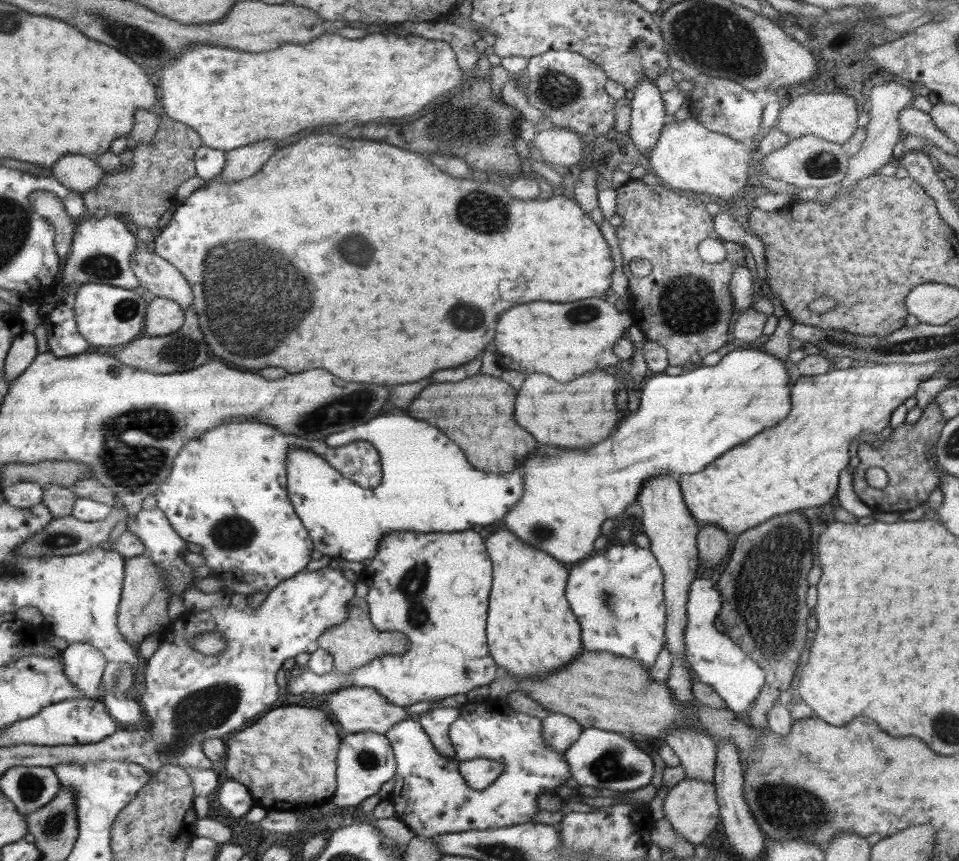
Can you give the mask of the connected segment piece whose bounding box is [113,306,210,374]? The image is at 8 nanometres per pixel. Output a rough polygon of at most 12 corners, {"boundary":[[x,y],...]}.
{"boundary":[[192,306],[167,336],[141,335],[114,358],[141,371],[202,366],[208,343]]}

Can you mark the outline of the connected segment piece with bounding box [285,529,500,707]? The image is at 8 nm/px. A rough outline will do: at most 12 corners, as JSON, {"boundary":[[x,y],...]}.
{"boundary":[[478,530],[389,532],[361,580],[409,638],[350,674],[287,675],[292,699],[372,687],[408,707],[500,672]]}

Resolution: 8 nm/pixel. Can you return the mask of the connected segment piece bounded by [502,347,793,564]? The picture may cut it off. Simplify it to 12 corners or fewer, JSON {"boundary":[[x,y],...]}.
{"boundary":[[768,352],[651,377],[588,450],[538,446],[503,516],[574,564],[658,475],[784,420]]}

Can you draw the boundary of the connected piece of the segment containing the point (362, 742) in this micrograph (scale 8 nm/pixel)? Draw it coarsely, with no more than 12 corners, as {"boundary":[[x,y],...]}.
{"boundary":[[348,733],[337,755],[336,806],[357,806],[396,775],[386,735]]}

